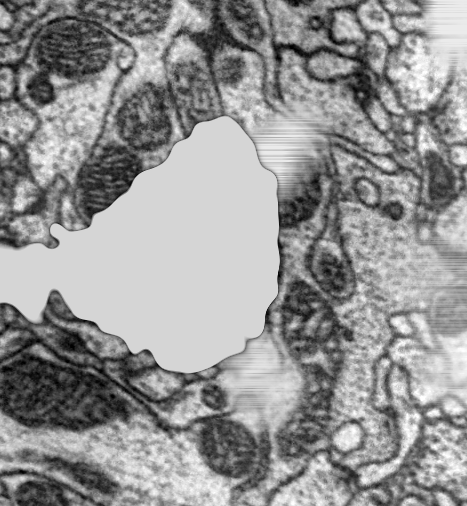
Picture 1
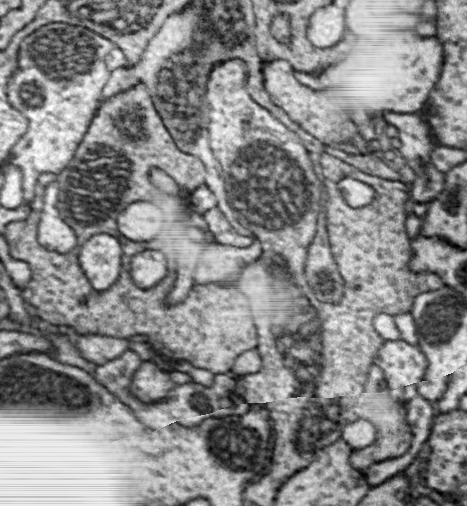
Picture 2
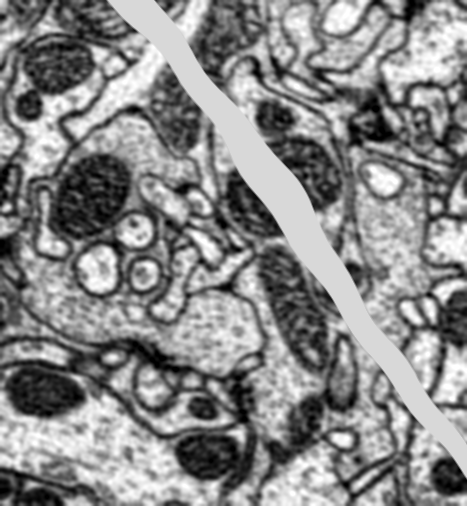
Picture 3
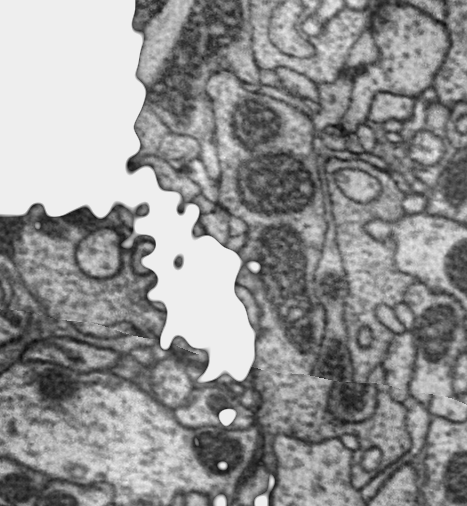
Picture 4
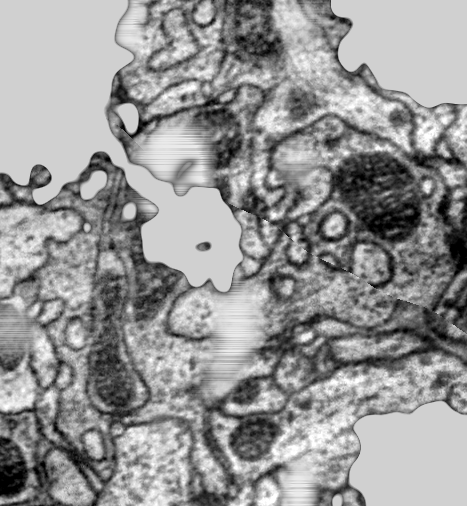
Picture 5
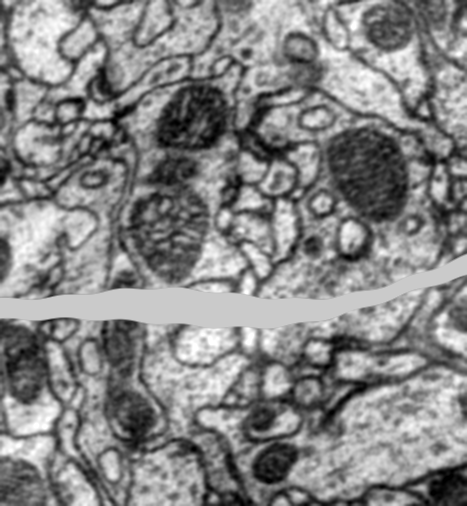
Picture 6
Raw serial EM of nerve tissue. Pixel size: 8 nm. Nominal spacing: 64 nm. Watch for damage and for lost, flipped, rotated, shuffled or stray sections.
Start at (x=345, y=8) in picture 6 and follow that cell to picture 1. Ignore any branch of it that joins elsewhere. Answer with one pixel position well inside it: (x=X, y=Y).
(x=68, y=79)

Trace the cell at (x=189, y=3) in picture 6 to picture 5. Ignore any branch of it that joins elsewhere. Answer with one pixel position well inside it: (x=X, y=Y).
(x=204, y=13)

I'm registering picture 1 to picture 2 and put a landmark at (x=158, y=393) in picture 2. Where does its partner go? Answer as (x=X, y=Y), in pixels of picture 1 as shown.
(x=171, y=390)

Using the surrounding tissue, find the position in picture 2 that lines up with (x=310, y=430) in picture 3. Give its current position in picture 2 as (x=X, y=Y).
(x=325, y=425)

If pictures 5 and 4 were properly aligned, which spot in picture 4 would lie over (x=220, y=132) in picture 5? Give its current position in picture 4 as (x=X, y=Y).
(x=248, y=119)

